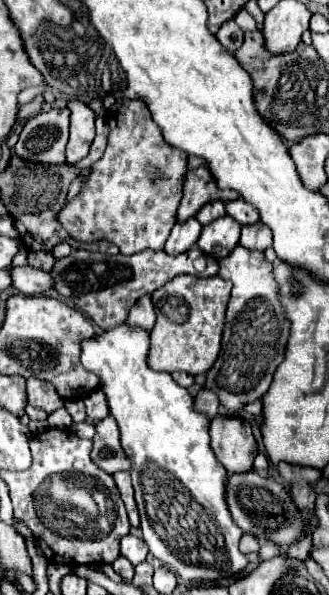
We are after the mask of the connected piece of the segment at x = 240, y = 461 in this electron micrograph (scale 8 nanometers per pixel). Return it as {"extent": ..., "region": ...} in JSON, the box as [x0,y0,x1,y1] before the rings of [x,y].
{"extent":[210,415,258,473],"region":[[[216,415],[210,421],[210,447],[228,473],[244,473],[252,469],[258,453],[256,439],[248,423],[234,415]]]}

